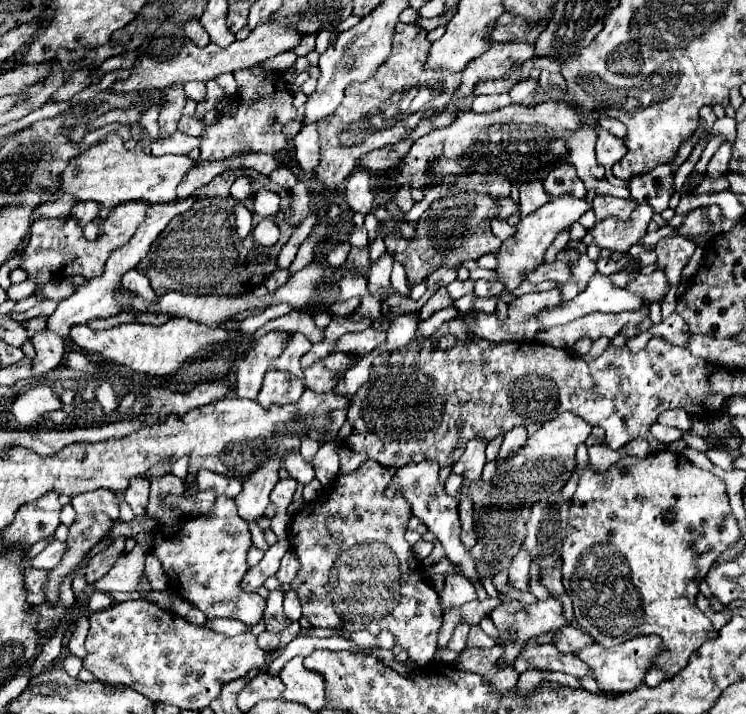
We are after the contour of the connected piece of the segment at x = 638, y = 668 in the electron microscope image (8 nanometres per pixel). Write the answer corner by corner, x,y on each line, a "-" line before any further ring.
649,634
649,636
631,638
619,646
611,646
611,648
603,648
599,644
593,644
591,648
583,648
583,652
575,652
575,656
579,656
587,666
591,666
601,690
633,692
635,688
639,688
639,684
643,684
643,678
651,670
655,656
659,656
659,652
661,652
659,636

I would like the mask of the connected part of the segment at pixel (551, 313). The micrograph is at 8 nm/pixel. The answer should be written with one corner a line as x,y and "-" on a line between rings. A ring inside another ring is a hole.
595,274
583,294
575,296
573,300
567,300
561,304
561,308
555,310
543,310
539,320
541,328
551,328
559,324
567,324
571,320
577,320
591,312
635,312
645,306
645,298
641,294
633,294
625,288
617,288
611,284
611,280
603,274

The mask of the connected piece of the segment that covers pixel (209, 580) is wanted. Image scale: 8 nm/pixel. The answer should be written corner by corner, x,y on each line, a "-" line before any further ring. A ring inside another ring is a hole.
219,496
207,514
181,518
189,520
163,524
159,530
153,530
151,544
151,554
159,558
175,592
199,608
209,620
235,618
247,626
257,624
263,618
265,600
241,588
241,580
249,568
247,550
251,546
251,534
247,524
239,520
235,500

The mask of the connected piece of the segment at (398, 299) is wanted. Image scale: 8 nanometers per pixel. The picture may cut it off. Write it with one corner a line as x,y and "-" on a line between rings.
428,289
423,297
416,301
410,297
402,297
398,293
393,294
382,303
382,314
393,320
399,315
419,311
436,290

